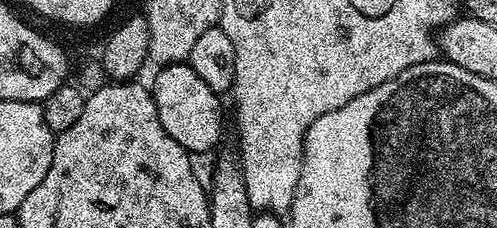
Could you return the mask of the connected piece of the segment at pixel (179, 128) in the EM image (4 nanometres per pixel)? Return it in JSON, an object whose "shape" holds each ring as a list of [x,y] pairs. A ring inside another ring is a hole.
{"shape":[[[187,61],[171,62],[169,66],[161,66],[155,71],[156,79],[150,82],[152,91],[152,99],[158,108],[158,120],[162,120],[162,128],[170,136],[174,136],[174,140],[178,140],[178,144],[182,144],[182,148],[187,150],[189,155],[204,154],[207,150],[212,150],[220,142],[220,129],[224,126],[224,114],[220,111],[221,95],[216,94],[210,88],[210,84],[205,84],[198,77],[198,72],[194,72],[194,68],[190,68]]]}

